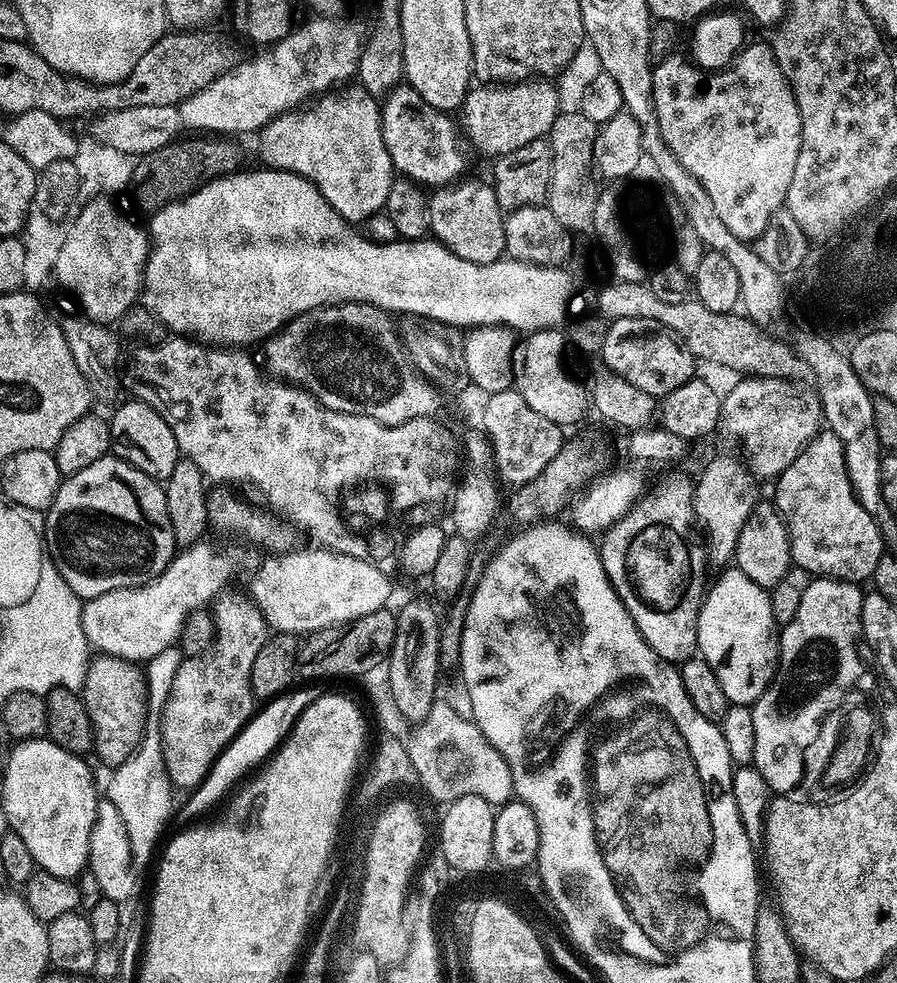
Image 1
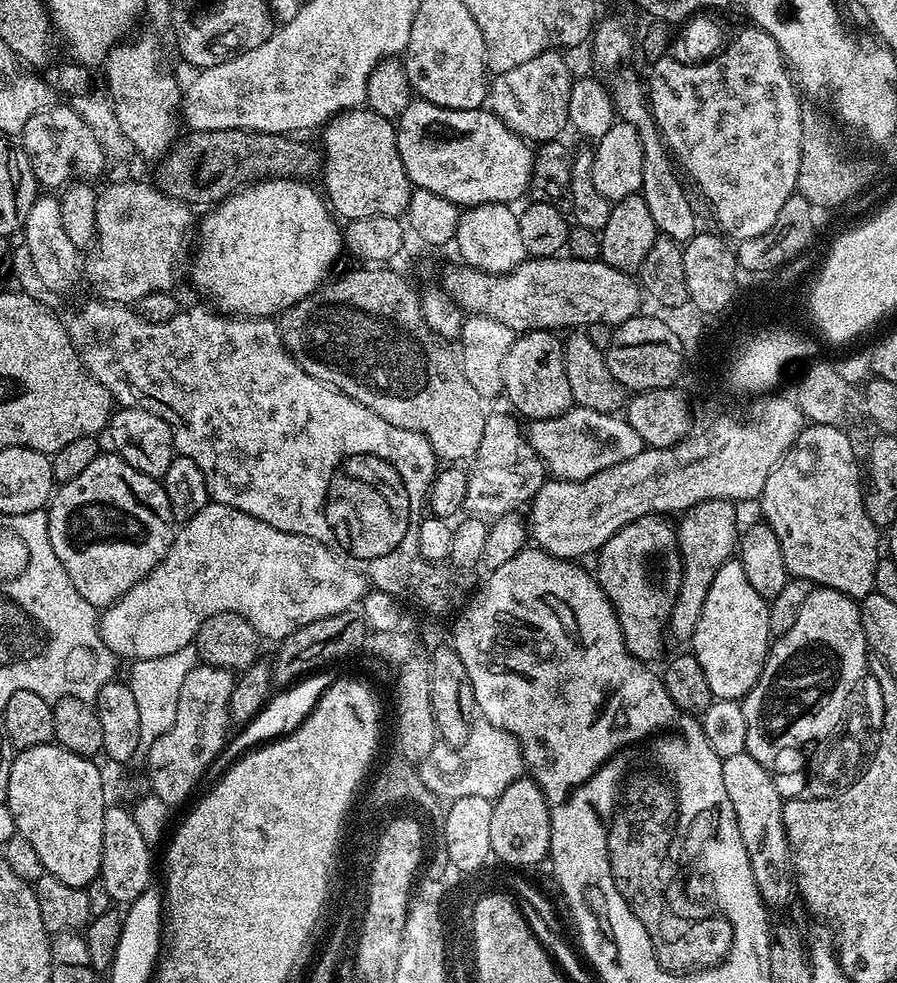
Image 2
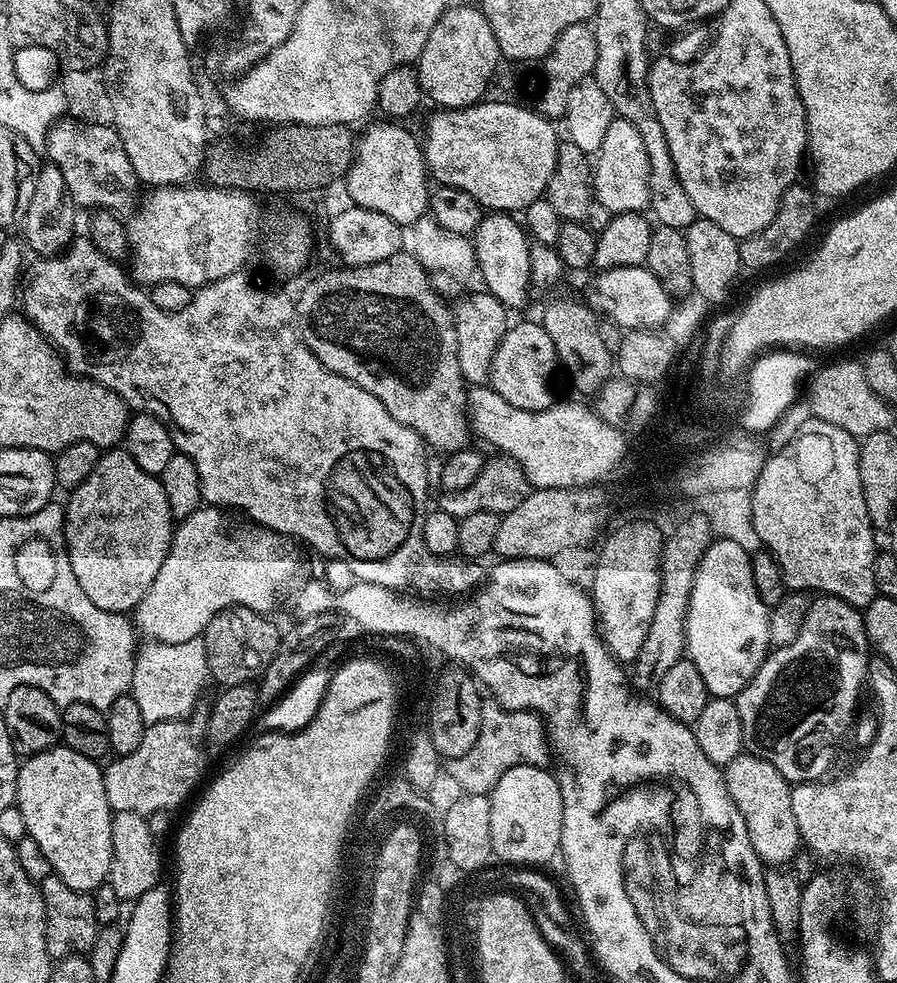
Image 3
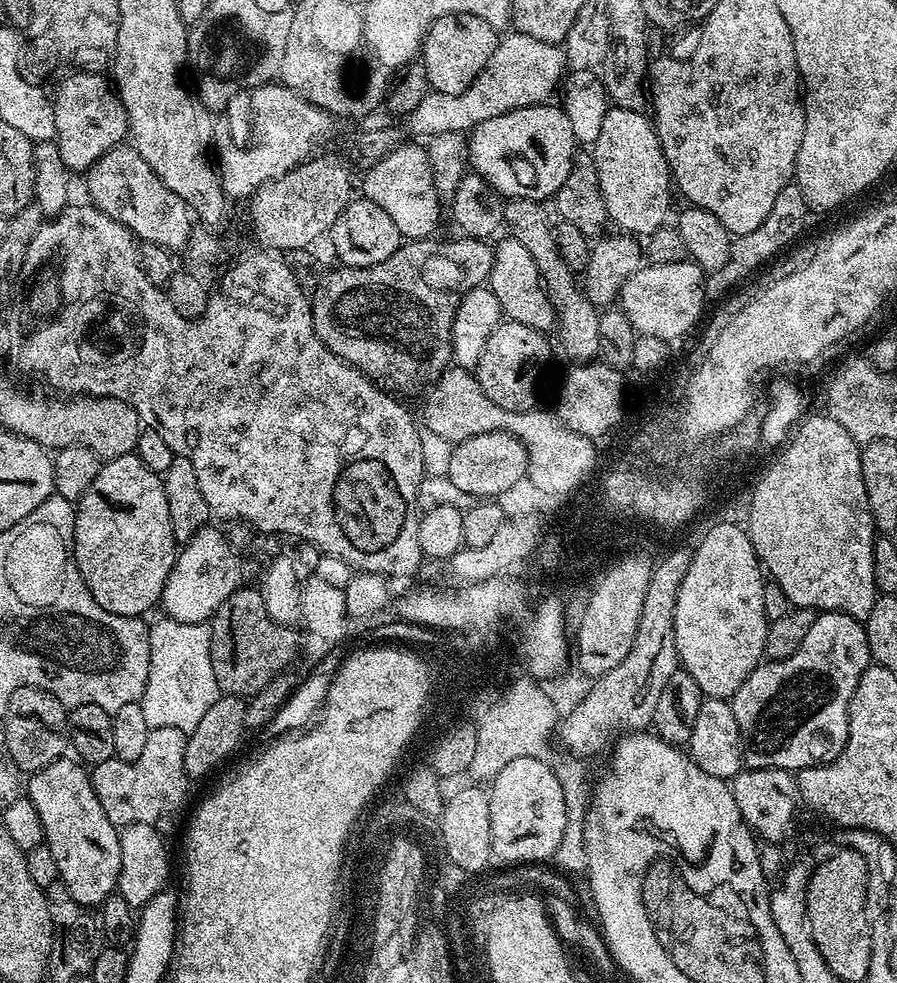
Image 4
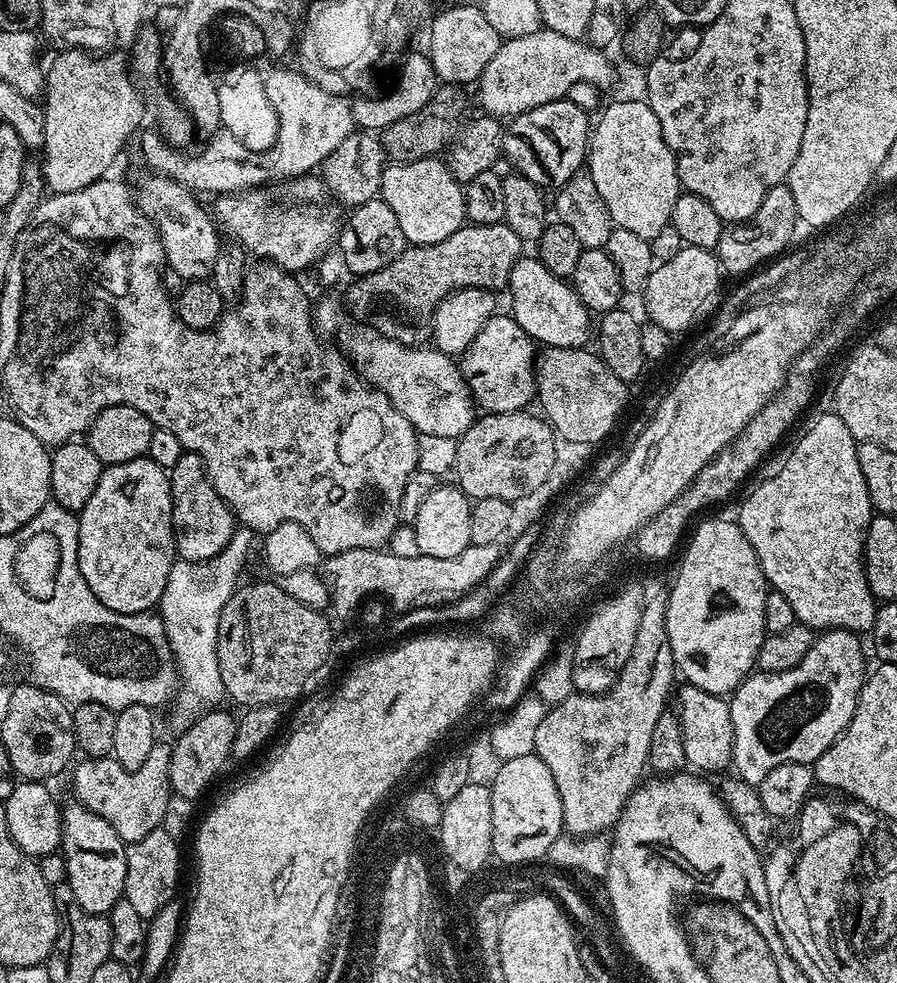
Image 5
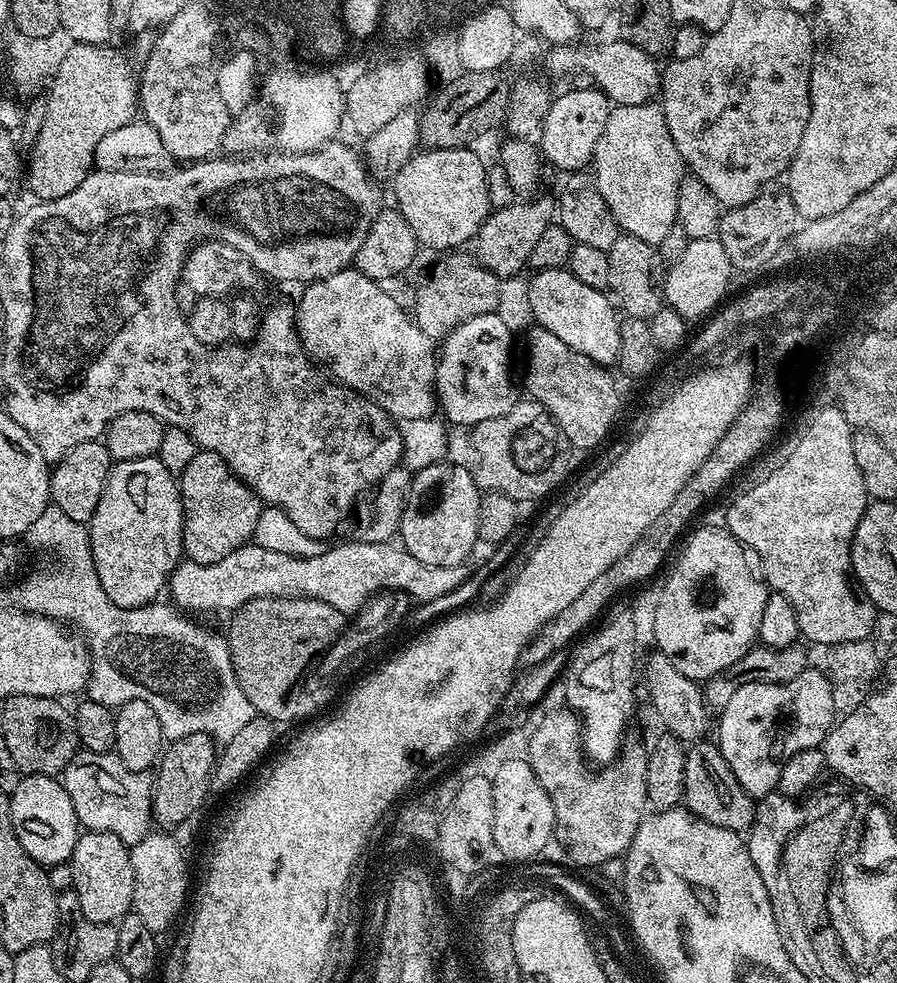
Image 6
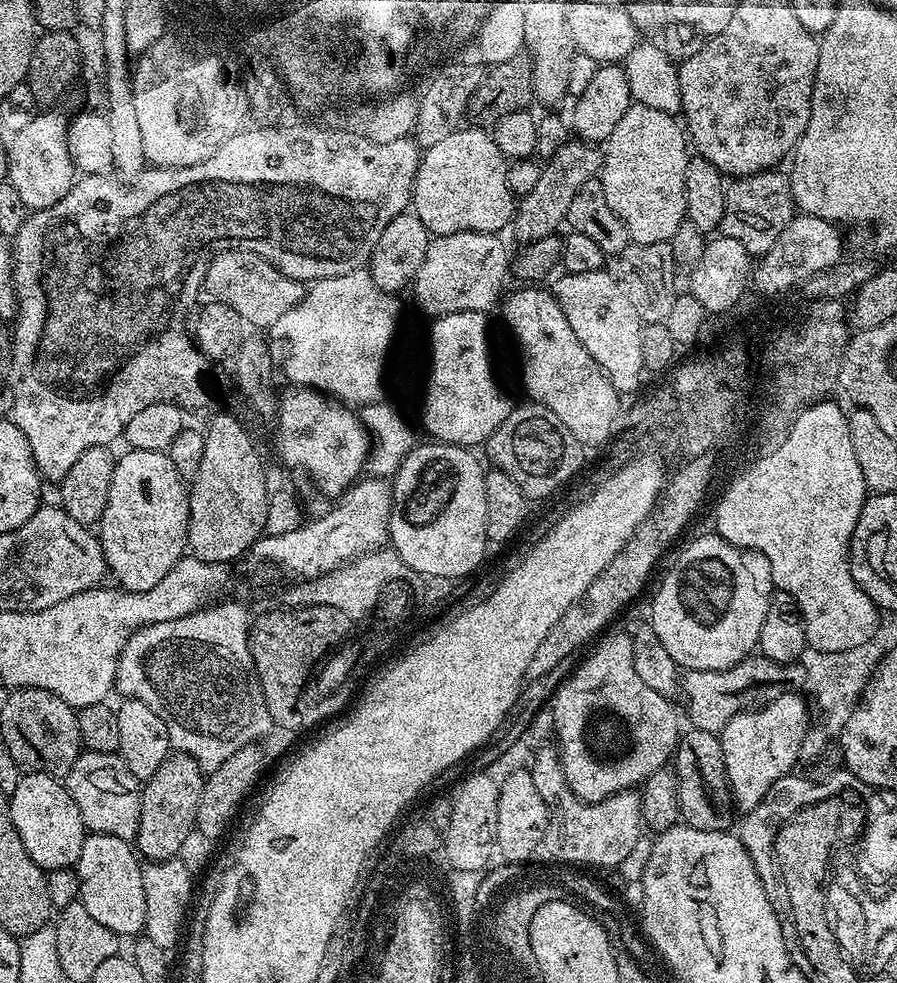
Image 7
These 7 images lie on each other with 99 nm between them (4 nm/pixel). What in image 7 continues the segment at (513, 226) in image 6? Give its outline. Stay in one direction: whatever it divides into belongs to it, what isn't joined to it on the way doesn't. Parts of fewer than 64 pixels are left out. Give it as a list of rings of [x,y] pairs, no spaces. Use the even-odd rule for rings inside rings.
[[[579,138],[569,139],[554,155],[547,157],[544,169],[536,180],[536,185],[518,200],[514,213],[514,229],[520,242],[546,238],[557,235],[562,225],[567,221],[570,202],[574,202],[574,194],[586,186],[601,170],[602,152]]]

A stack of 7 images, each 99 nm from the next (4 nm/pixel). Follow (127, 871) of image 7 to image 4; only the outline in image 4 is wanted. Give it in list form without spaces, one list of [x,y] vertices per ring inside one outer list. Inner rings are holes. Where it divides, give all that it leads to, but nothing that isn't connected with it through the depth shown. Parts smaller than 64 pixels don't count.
[[[58,759],[50,766],[31,773],[26,780],[26,795],[30,802],[34,802],[38,818],[42,818],[44,844],[57,862],[59,883],[64,884],[66,890],[70,890],[74,902],[85,906],[99,906],[107,896],[117,891],[116,883],[122,866],[120,834],[116,825],[110,822],[110,818],[106,818],[106,810],[102,810],[98,794],[94,794],[89,769],[75,759],[68,759]]]

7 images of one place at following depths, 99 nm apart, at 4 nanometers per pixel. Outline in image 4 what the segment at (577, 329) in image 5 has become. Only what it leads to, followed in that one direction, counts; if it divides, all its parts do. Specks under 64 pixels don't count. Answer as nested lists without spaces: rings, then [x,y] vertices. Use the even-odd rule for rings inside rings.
[[[505,238],[500,245],[498,243],[495,245],[492,270],[487,283],[498,298],[500,309],[507,319],[522,322],[522,326],[530,326],[542,333],[555,329],[558,319],[556,306],[544,288],[542,278],[538,274],[538,266],[534,266],[534,258],[530,258],[530,253],[526,251],[526,246],[522,246],[522,242]]]

